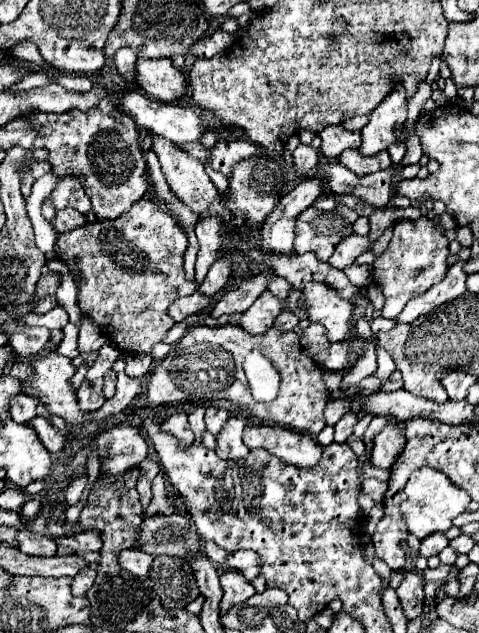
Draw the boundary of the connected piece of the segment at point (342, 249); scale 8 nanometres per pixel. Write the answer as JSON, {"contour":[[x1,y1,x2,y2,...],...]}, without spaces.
{"contour":[[350,234,344,240,340,240,340,244,336,244,336,252,332,254,332,260,328,260,334,268,346,268,350,264,354,264,354,260,372,250,372,240,368,236,358,236,358,234]]}

